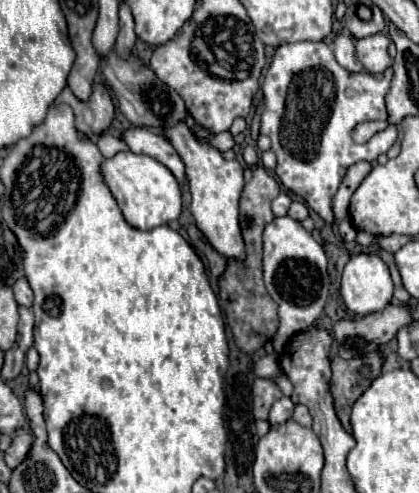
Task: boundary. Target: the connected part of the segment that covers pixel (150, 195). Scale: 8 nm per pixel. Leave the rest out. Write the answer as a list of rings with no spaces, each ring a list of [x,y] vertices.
[[[120,151],[102,163],[102,177],[108,189],[112,191],[124,219],[128,225],[140,231],[166,225],[168,221],[178,219],[182,211],[182,191],[174,175],[156,159],[148,155],[136,155],[132,151]]]

